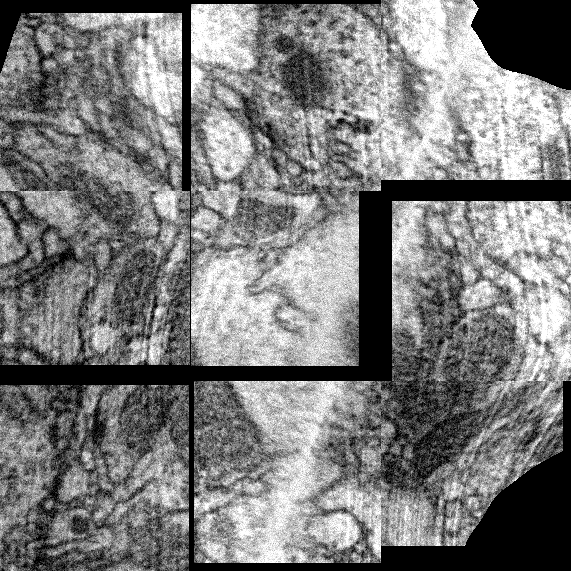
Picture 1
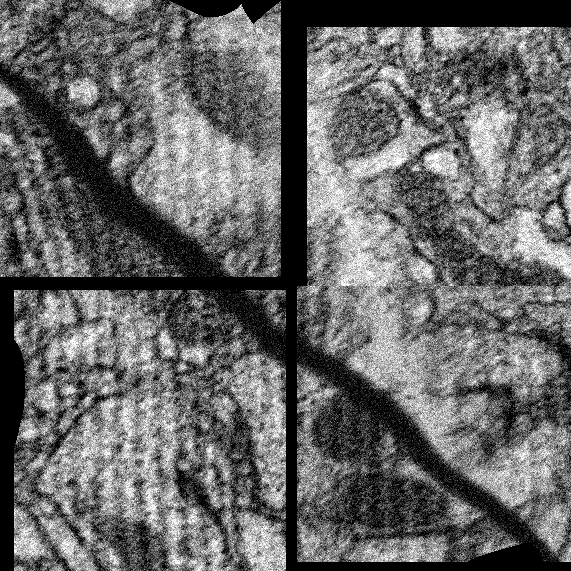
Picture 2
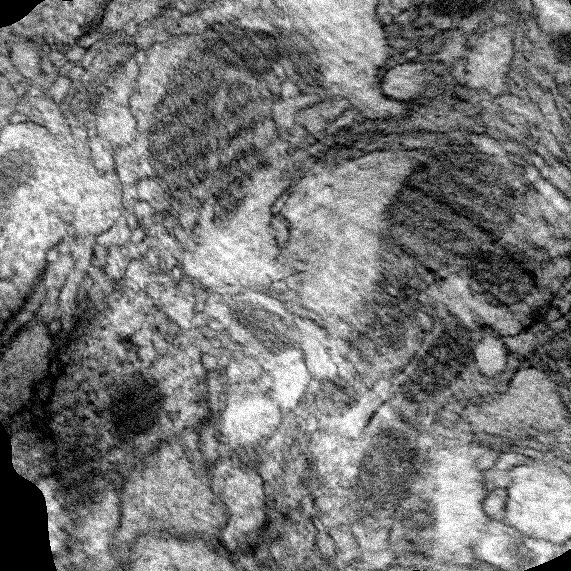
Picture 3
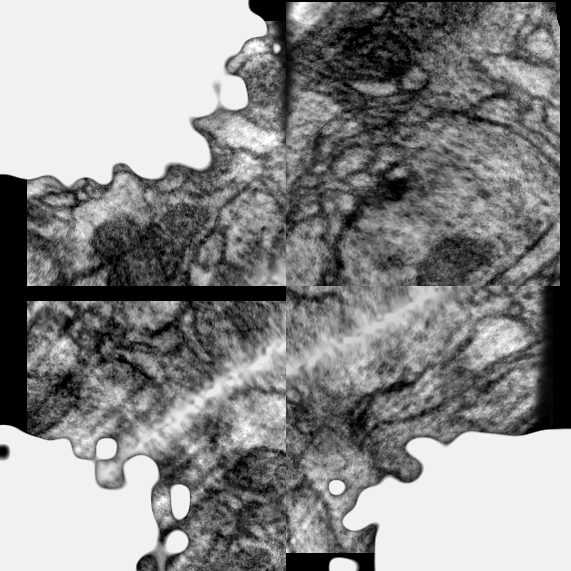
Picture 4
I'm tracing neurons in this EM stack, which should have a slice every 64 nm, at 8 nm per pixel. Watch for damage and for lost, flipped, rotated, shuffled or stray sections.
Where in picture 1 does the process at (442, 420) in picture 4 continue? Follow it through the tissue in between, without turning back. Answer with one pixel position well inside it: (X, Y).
(220, 26)

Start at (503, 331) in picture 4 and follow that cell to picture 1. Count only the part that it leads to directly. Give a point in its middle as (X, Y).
(229, 144)

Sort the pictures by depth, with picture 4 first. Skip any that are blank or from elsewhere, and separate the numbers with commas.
4, 2, 3, 1

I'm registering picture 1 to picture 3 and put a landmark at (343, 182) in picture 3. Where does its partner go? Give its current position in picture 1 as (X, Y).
(293, 396)

